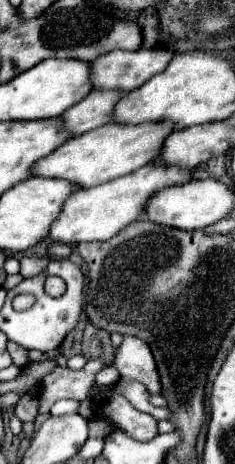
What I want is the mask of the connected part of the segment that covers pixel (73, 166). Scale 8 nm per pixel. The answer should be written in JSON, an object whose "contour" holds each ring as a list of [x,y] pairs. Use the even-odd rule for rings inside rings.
{"contour":[[[148,121],[138,125],[108,123],[96,131],[72,137],[64,147],[58,147],[54,153],[40,159],[40,163],[34,165],[32,173],[38,177],[46,175],[68,179],[80,187],[96,187],[120,175],[128,175],[154,161],[154,157],[160,153],[166,137],[170,137],[172,131],[174,127],[168,121]]]}

